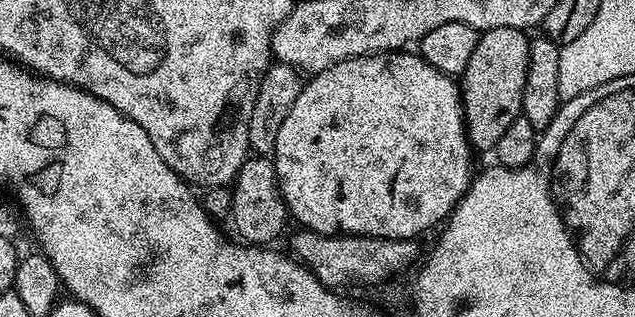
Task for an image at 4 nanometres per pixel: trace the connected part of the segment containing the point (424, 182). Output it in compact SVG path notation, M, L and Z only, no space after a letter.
M388 52L386 54L366 54L349 60L341 60L320 74L308 77L303 84L302 92L293 100L289 116L281 120L281 129L275 137L273 161L275 174L279 177L279 191L283 193L283 202L287 213L305 230L318 234L360 234L378 238L413 238L426 232L430 226L438 227L459 205L468 186L471 185L471 154L473 147L467 140L467 124L463 121L463 96L456 79L443 74L433 64L429 64L418 53Z

